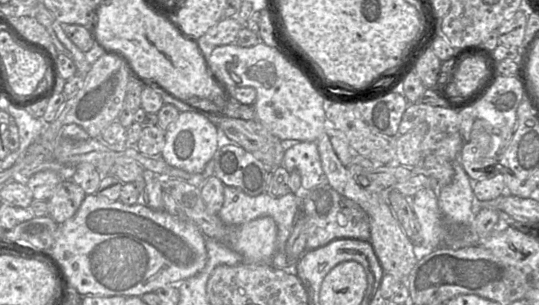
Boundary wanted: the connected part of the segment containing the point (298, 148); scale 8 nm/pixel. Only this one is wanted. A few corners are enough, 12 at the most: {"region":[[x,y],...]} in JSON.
{"region":[[281,140],[302,192],[328,184],[316,142]]}

